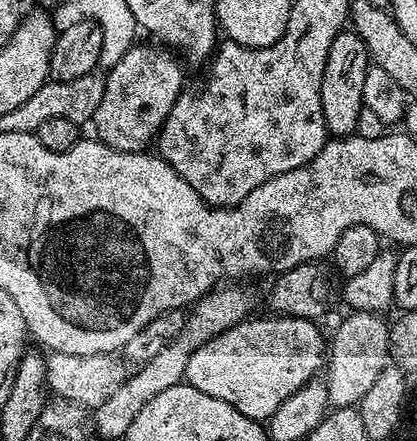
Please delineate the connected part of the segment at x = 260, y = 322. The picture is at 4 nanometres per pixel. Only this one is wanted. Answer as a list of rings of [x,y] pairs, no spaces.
[[[252,316],[250,319],[229,327],[221,335],[217,335],[205,347],[197,347],[189,359],[189,367],[185,367],[186,384],[197,387],[197,391],[205,391],[205,395],[213,395],[213,399],[221,399],[229,403],[229,407],[237,407],[241,415],[263,423],[289,399],[305,383],[316,376],[325,365],[325,333],[318,329],[314,320],[306,317],[267,317]]]

